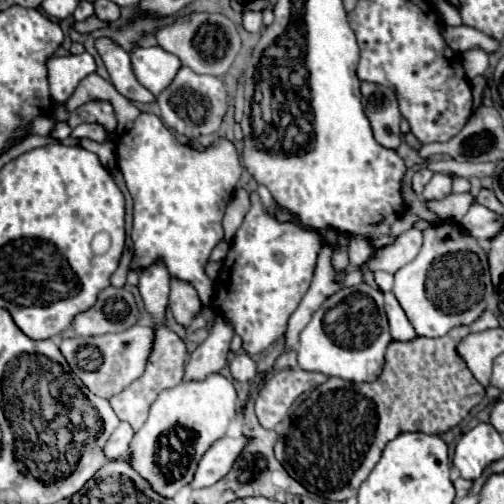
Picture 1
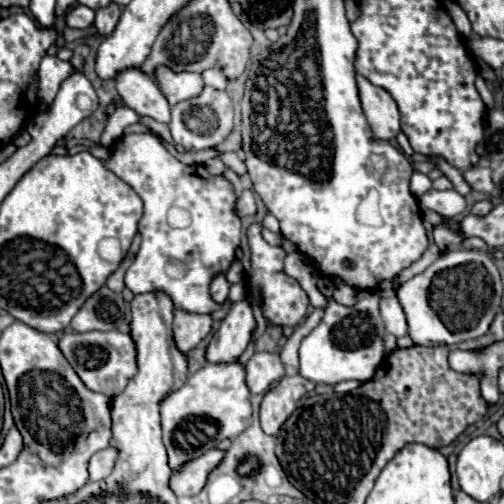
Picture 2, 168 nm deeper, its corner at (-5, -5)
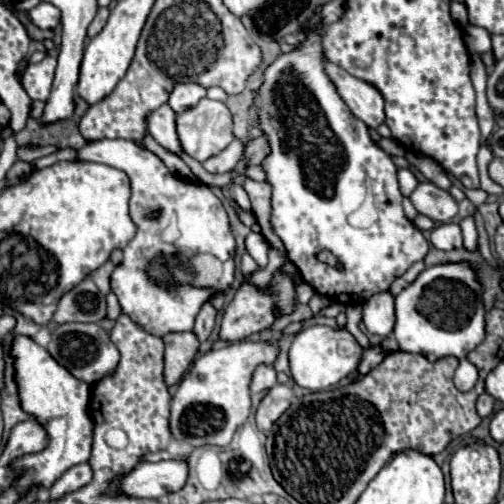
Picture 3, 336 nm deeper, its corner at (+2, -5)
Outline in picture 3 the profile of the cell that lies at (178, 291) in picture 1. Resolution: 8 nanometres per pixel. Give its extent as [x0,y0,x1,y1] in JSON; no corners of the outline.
[163,331,199,383]

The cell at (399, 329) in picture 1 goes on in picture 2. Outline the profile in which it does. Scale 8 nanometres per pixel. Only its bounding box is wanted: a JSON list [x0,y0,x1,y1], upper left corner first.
[380,297,408,337]

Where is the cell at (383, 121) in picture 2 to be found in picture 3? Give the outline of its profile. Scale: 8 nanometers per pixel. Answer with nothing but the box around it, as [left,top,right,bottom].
[325,63,385,129]

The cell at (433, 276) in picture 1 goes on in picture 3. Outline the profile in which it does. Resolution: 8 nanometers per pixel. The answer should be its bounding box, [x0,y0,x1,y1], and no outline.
[393,261,485,361]

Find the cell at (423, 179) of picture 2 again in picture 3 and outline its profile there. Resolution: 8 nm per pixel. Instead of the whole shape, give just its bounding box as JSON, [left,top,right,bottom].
[399,169,419,197]

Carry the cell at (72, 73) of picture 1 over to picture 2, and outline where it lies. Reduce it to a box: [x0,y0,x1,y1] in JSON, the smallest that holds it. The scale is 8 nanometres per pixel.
[38,55,74,105]

